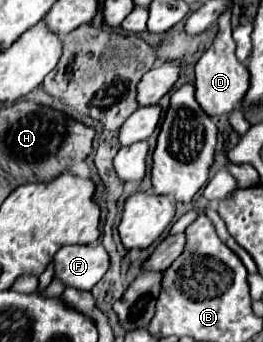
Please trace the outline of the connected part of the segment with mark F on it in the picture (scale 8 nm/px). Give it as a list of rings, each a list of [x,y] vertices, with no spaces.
[[[101,244],[65,246],[53,262],[55,278],[75,290],[91,290],[109,268],[109,256]]]

